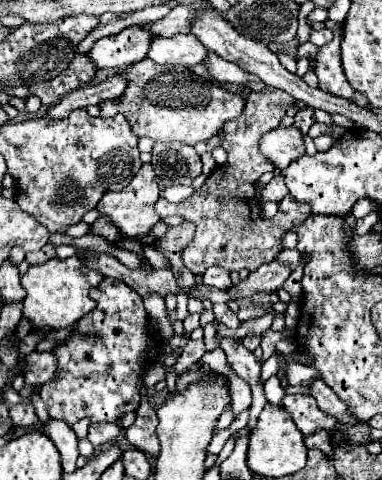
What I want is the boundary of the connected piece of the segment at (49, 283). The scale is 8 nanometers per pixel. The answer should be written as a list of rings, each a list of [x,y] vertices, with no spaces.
[[[72,255],[68,259],[50,259],[40,265],[30,265],[30,269],[22,275],[22,287],[26,289],[24,297],[24,315],[32,321],[34,327],[50,325],[54,329],[76,325],[84,315],[96,309],[96,303],[88,297],[88,291],[96,287],[104,275],[96,269],[88,269],[84,265],[84,255]]]

